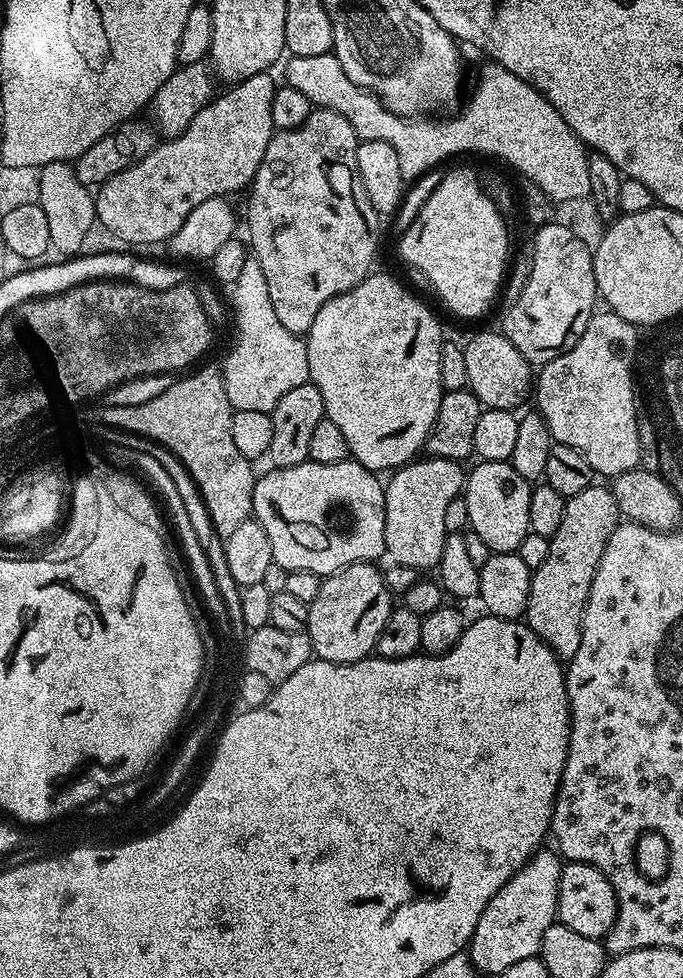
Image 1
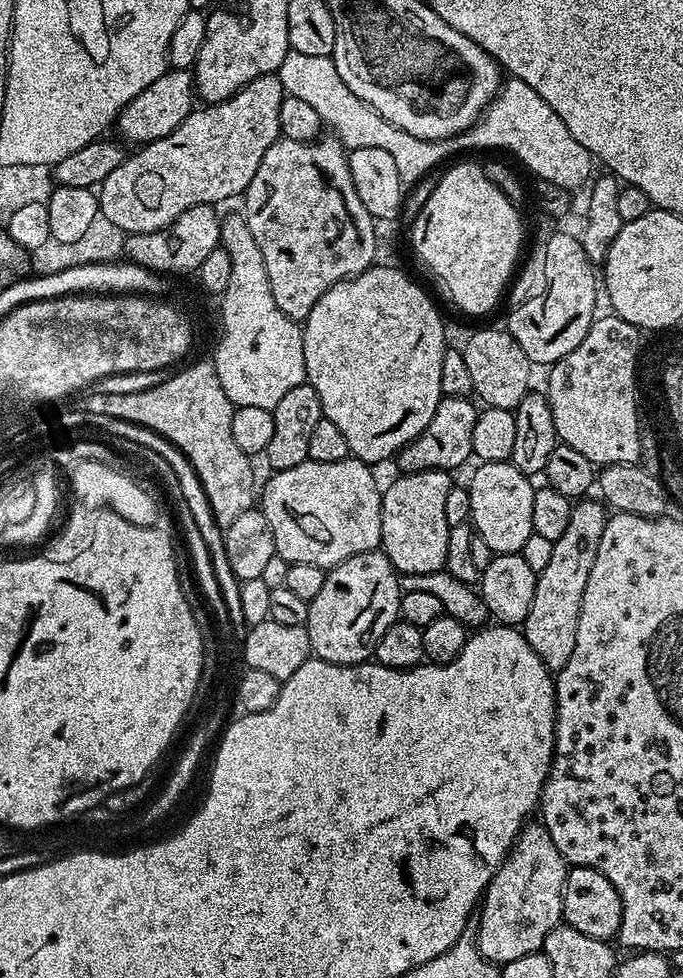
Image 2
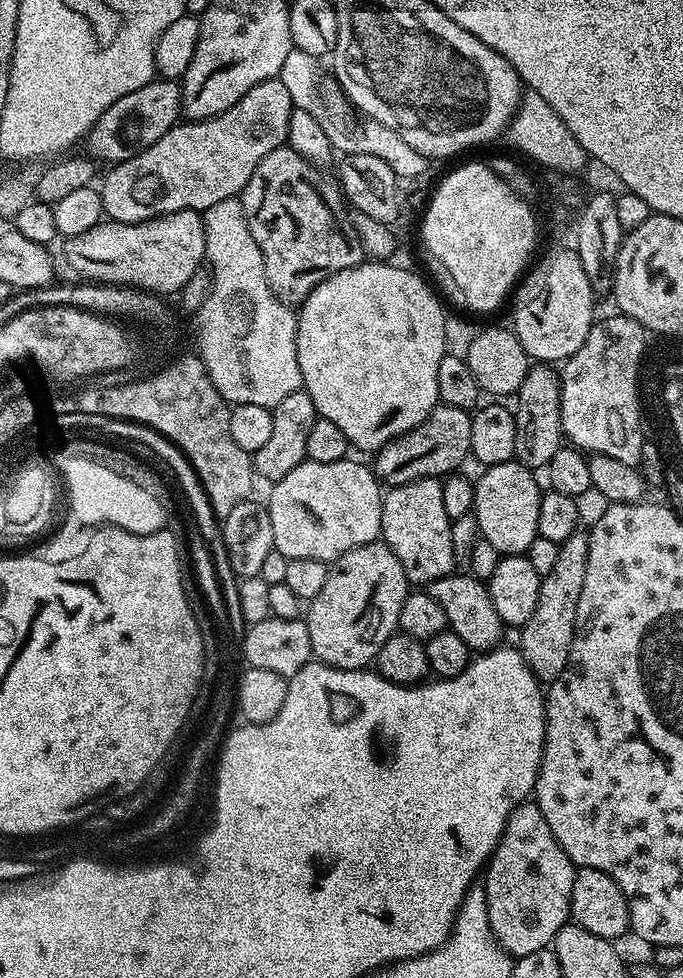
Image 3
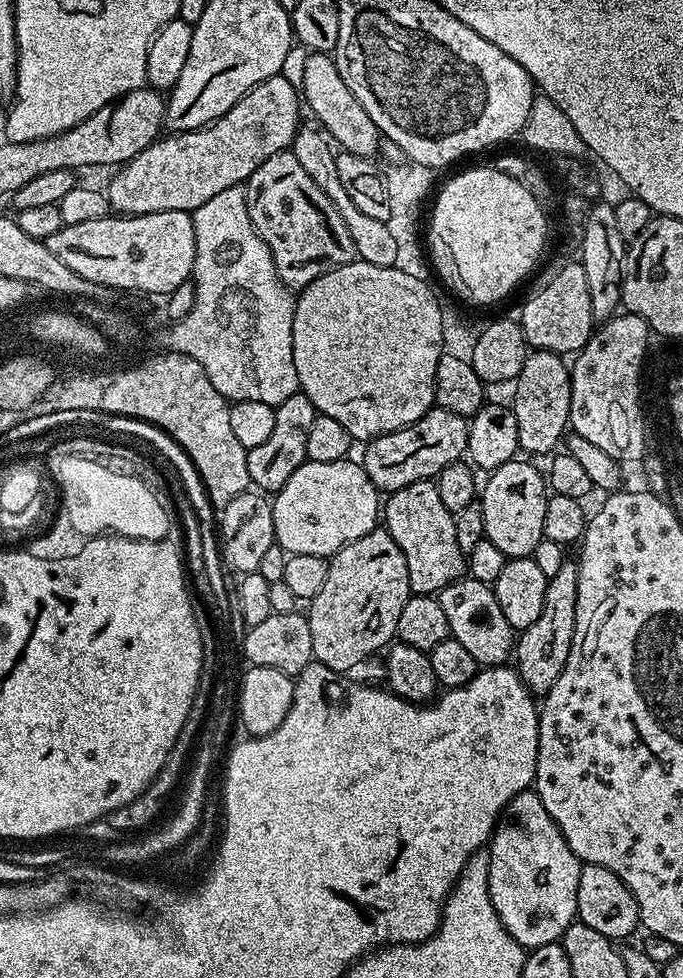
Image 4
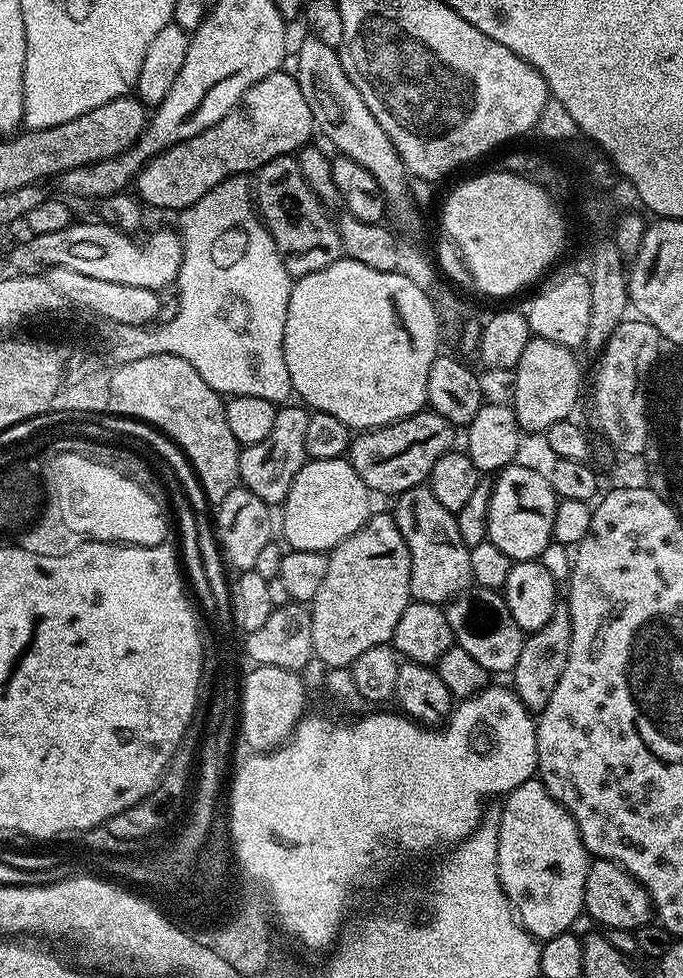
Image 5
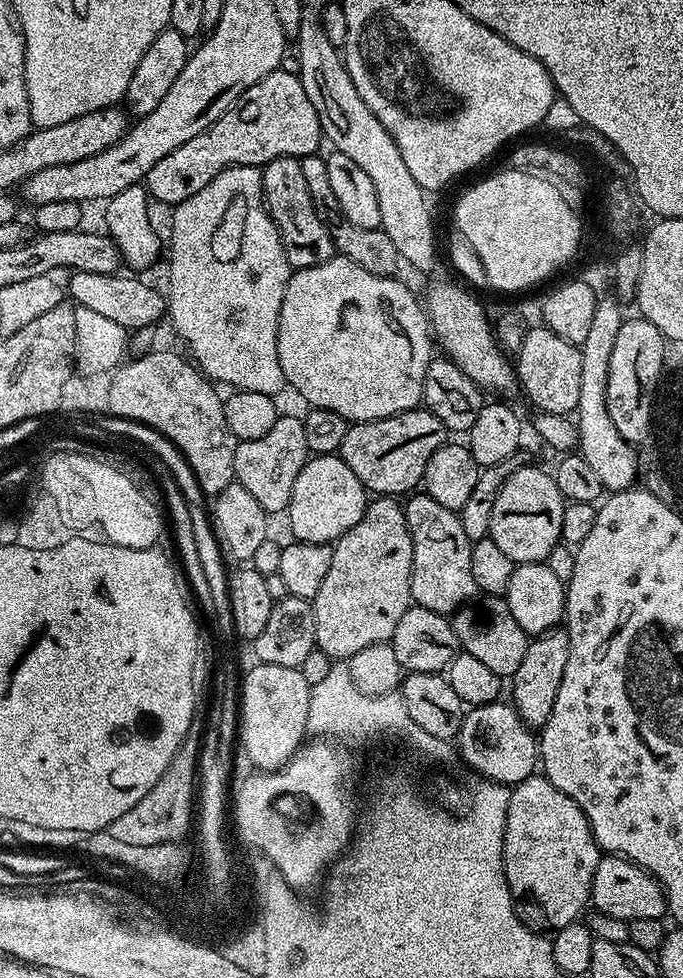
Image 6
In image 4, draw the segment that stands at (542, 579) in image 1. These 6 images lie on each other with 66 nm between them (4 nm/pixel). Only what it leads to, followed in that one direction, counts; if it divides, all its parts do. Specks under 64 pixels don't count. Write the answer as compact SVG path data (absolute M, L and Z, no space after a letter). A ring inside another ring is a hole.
M566 562L558 574L548 577L546 606L542 606L542 614L538 614L538 619L516 637L514 667L529 692L546 693L550 686L554 686L554 682L558 682L558 674L562 674L562 666L566 666L566 658L570 658L577 606L578 570L575 563Z

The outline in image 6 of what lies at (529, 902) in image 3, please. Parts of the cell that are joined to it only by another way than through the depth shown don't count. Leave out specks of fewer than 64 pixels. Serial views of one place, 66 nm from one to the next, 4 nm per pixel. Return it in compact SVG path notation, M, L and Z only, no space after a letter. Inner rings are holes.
M530 775L512 788L504 831L506 882L513 893L525 892L526 895L533 896L541 914L552 923L553 929L577 923L582 913L589 907L594 870L598 870L601 855L600 847L590 830L590 822L586 822L586 814L582 814L578 802L574 802L574 798L566 798L566 794L562 794L562 790L558 790L558 786L554 786L544 775Z

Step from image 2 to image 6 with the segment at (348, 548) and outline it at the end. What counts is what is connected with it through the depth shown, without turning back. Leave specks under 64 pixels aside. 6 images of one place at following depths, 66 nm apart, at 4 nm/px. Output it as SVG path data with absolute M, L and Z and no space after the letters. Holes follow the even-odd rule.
M313 455L302 466L302 474L298 474L297 480L294 481L294 494L290 494L286 509L288 528L292 531L291 539L315 544L332 544L339 541L342 534L358 526L369 503L370 496L364 483L339 455Z

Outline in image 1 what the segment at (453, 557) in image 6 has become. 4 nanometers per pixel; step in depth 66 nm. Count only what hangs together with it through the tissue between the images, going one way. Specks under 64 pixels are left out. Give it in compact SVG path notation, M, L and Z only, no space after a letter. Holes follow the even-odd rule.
M437 456L417 458L411 464L397 468L384 484L386 530L384 551L393 564L410 566L417 570L435 569L442 558L442 546L448 537L446 510L464 491L465 465L459 460Z

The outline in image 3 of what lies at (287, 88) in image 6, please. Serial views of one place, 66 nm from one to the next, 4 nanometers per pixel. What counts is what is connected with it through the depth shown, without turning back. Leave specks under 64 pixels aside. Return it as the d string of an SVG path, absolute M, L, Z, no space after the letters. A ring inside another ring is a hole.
M277 78L258 82L258 86L254 86L254 90L234 102L230 110L212 116L209 120L177 122L169 132L162 134L162 138L158 138L158 142L154 142L154 146L107 169L108 177L105 178L104 185L99 185L98 188L103 215L109 220L133 224L178 210L194 210L203 214L218 202L239 197L246 182L250 182L250 174L256 169L258 162L262 162L262 158L266 158L266 154L270 154L275 148L285 147L292 110L290 94Z

